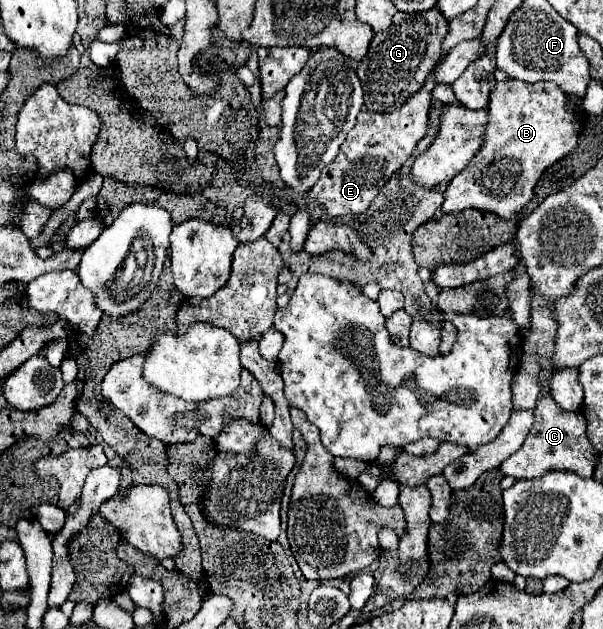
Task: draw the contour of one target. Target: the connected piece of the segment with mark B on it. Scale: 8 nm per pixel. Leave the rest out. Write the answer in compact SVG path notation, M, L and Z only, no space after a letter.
M498 82L490 98L486 142L468 168L448 184L442 212L456 214L466 208L478 208L502 220L518 220L518 214L522 214L532 200L534 186L544 170L576 148L578 132L580 124L576 116L566 110L566 94L554 82Z

